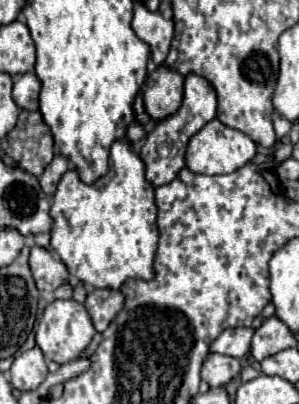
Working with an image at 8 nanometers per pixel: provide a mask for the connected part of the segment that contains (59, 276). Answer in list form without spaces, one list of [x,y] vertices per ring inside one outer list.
[[[34,245],[30,251],[30,271],[40,291],[54,291],[64,283],[70,283],[66,265],[58,261],[48,249]]]

